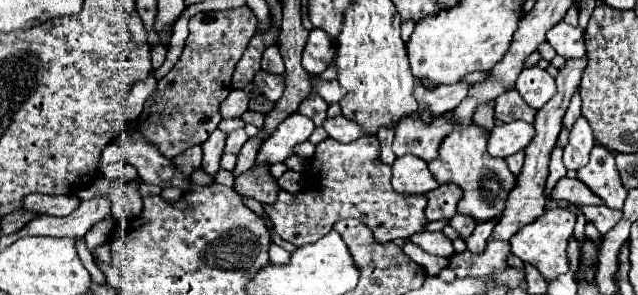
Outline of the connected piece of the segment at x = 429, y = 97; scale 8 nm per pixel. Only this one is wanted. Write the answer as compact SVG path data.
M458 81L454 85L438 85L436 89L428 91L420 85L416 85L416 99L420 103L420 109L426 105L434 115L444 115L448 111L454 111L462 99L468 97L472 83Z

